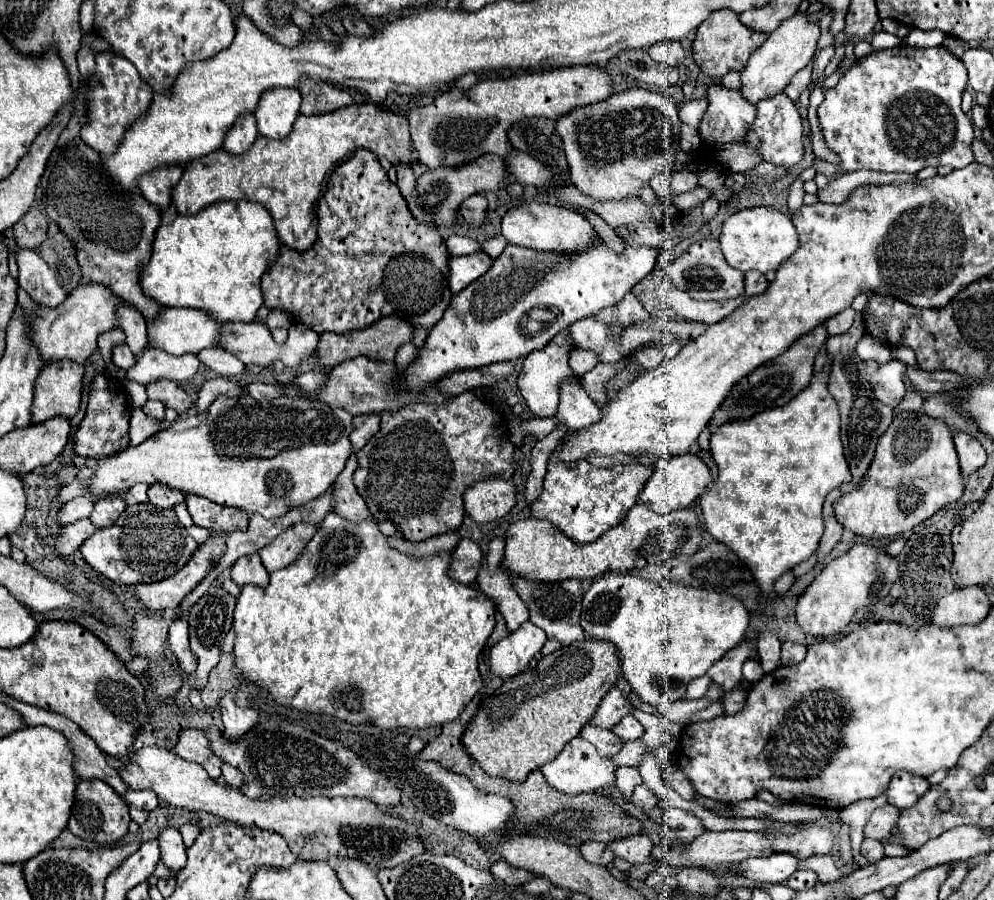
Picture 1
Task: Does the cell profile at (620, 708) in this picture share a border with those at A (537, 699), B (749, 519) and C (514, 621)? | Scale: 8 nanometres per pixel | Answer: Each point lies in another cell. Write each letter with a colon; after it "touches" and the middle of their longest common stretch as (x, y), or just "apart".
A: touches (598, 705)
B: apart
C: apart

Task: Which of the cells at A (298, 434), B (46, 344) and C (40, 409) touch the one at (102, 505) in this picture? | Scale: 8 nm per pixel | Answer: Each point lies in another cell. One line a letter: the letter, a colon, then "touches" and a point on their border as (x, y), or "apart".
A: touches (108, 495)
B: apart
C: apart

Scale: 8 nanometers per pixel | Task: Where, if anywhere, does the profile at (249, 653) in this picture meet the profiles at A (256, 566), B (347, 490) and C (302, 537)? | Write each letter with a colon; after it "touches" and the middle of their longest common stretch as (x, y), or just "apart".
A: touches (258, 585)
B: touches (348, 519)
C: touches (299, 556)

